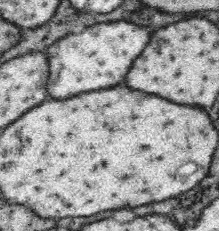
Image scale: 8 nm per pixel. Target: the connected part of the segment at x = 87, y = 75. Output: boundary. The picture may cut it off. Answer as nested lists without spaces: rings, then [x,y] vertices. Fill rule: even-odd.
[[[109,23],[87,27],[81,33],[71,33],[55,41],[51,47],[47,47],[49,97],[69,99],[79,93],[115,87],[125,77],[125,71],[131,67],[133,59],[143,51],[147,39],[149,35],[133,23]]]

